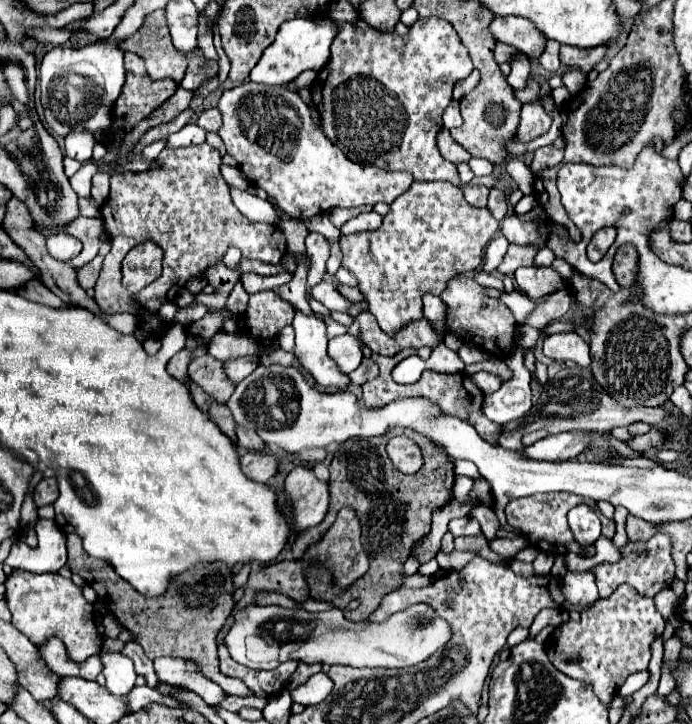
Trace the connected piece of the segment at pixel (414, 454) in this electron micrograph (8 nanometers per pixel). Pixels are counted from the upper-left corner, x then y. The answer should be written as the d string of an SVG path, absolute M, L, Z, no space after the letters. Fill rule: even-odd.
M393 437L387 443L387 453L391 457L391 461L399 467L399 471L405 474L413 474L419 471L423 465L423 455L421 455L421 447L407 439L407 437Z

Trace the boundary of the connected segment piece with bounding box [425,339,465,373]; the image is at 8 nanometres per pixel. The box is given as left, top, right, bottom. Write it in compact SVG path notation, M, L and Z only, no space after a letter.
M443 339L437 343L437 347L433 349L433 353L425 365L427 365L427 369L437 371L437 373L463 373L465 371L465 363L461 361L461 357L455 351L447 349Z

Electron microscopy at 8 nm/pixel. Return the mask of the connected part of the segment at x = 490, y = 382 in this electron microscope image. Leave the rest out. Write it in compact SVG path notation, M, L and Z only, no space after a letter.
M479 371L479 373L471 375L471 379L473 379L473 383L477 383L477 387L479 387L483 393L493 393L493 391L497 391L497 389L501 387L499 377L495 377L495 375L491 375L491 373L485 373L485 371Z

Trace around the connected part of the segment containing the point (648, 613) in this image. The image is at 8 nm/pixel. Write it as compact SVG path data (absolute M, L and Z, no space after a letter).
M625 585L625 587L619 587L609 599L597 599L591 607L583 609L579 621L567 621L555 627L555 631L545 641L545 651L549 661L555 665L555 669L559 669L569 677L589 683L595 695L601 699L601 703L609 705L617 695L617 689L624 684L629 675L647 669L651 659L651 641L657 635L661 635L663 629L665 629L665 619L655 609L653 599L641 597L637 595L637 591Z

